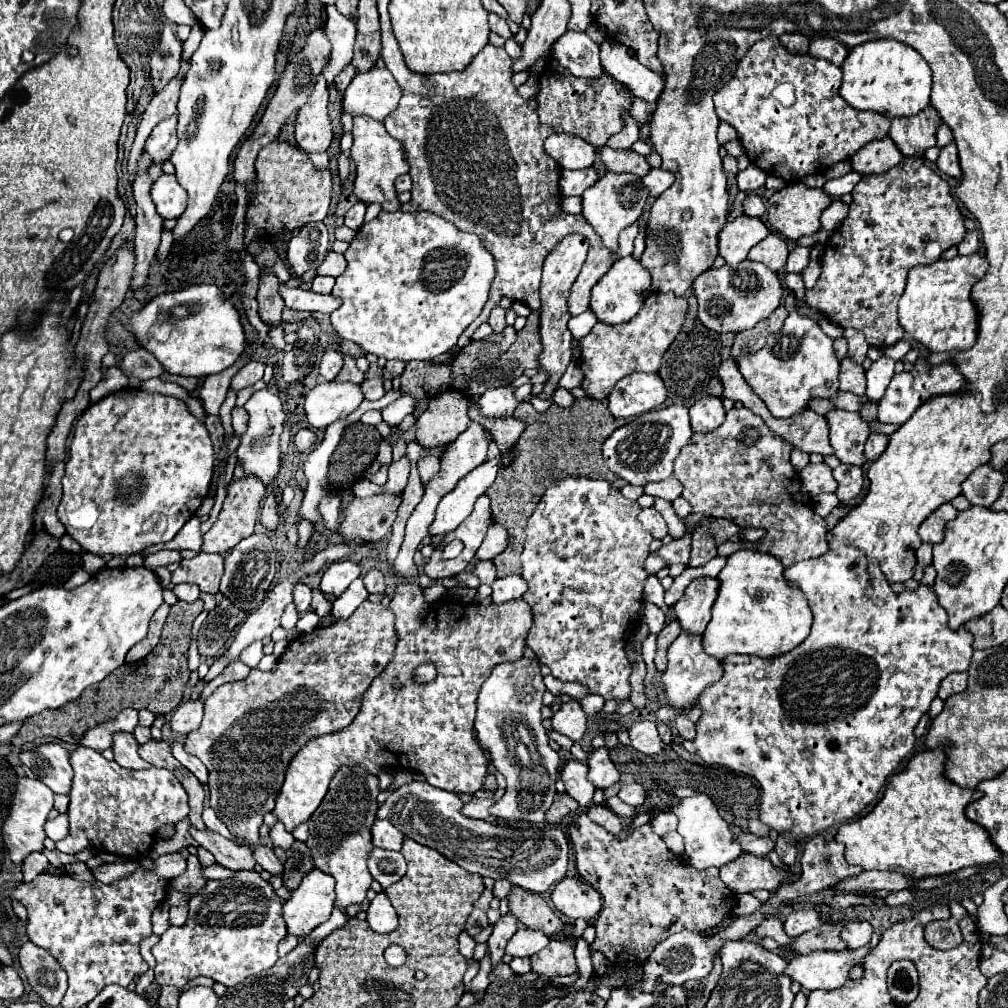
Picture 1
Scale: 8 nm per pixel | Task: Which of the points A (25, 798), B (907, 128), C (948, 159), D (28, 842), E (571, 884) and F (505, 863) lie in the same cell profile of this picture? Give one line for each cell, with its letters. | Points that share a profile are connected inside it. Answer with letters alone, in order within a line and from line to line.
A D
B
C
E
F

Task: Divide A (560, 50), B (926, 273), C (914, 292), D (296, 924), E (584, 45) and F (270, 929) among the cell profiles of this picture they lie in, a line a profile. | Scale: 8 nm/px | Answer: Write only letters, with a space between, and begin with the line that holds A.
A E
B C
D
F

